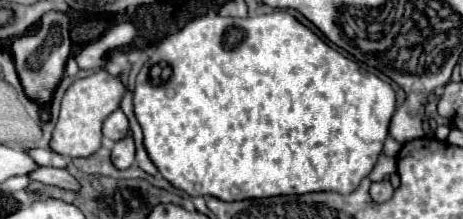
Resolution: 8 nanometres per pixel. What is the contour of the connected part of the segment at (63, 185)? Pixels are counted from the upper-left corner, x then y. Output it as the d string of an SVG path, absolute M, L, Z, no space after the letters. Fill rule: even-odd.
M40 167L34 173L30 173L30 179L54 185L66 191L80 191L80 183L66 171L66 169L56 169L56 167Z

